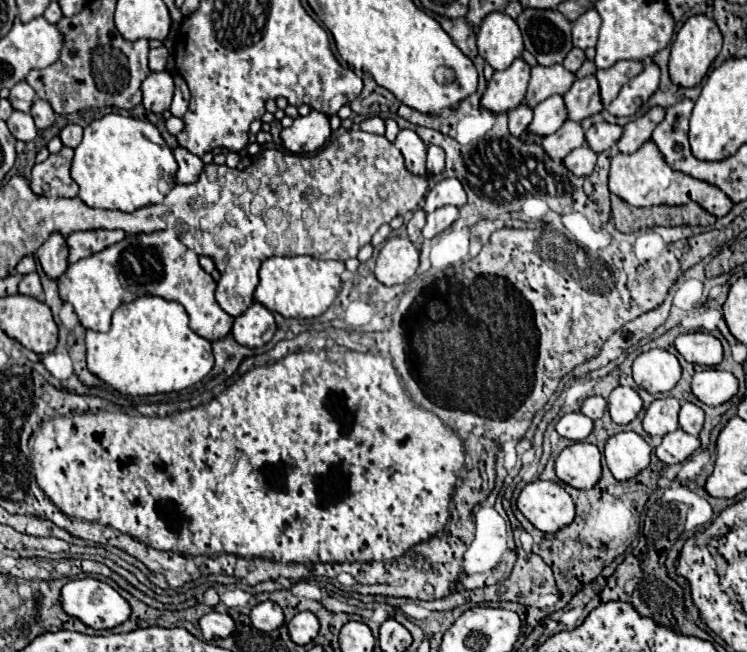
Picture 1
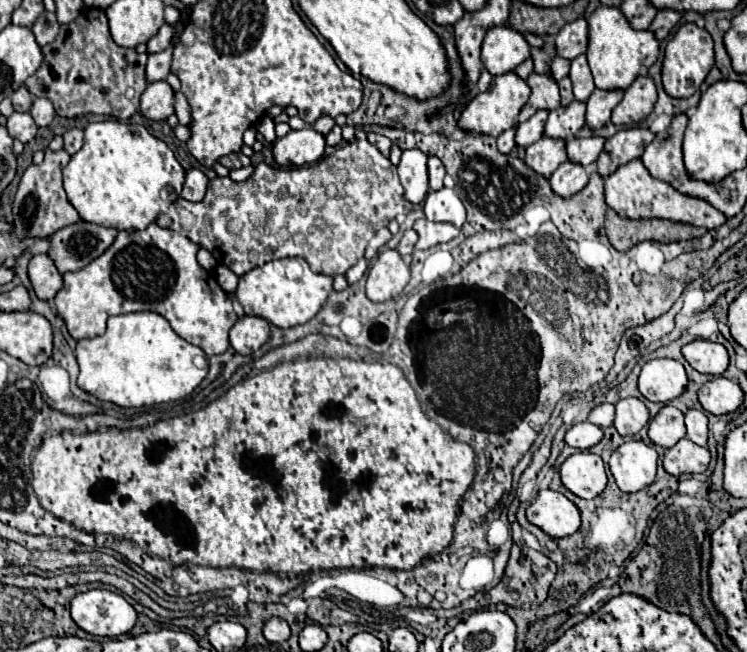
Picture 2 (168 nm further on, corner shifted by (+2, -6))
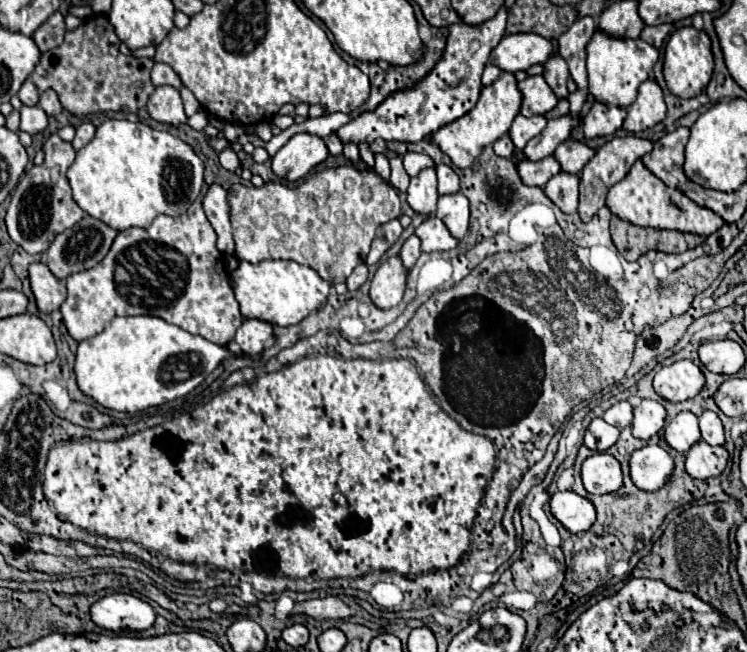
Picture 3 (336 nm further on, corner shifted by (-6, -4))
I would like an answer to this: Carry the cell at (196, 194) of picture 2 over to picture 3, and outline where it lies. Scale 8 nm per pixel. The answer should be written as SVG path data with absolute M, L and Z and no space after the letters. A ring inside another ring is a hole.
M212 184L204 196L204 212L218 234L218 250L224 256L234 256L234 240L230 226L230 204L226 190L220 184Z

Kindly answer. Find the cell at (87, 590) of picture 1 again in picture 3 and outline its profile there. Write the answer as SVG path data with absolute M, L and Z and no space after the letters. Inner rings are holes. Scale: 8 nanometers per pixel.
M110 594L92 604L92 620L100 628L116 634L148 630L154 620L154 608L132 594Z

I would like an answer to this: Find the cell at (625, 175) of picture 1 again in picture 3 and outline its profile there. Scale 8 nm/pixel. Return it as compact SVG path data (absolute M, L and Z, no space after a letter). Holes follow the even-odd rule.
M636 160L630 172L626 174L624 180L614 184L608 192L606 206L610 212L634 226L640 228L660 228L660 230L678 230L678 232L690 232L690 234L700 234L700 236L710 236L718 228L724 226L724 220L714 214L712 210L696 206L688 196L684 196L676 188L668 188L660 178L656 178L644 164L642 160Z

